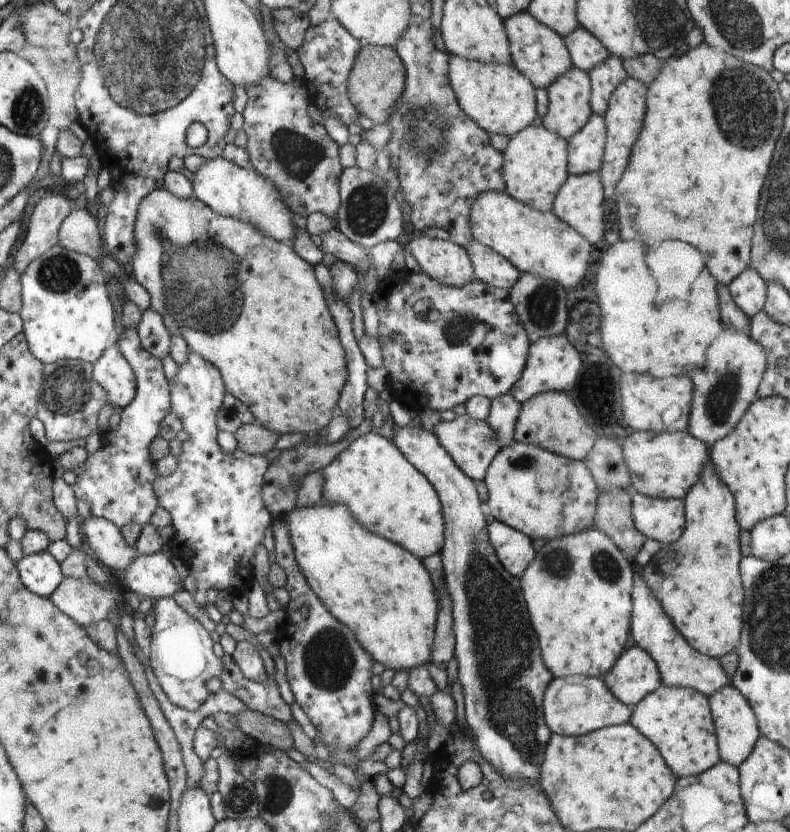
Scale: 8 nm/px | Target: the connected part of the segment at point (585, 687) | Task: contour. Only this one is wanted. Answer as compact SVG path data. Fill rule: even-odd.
M569 676L550 681L543 694L545 723L552 733L565 737L577 737L592 731L626 724L632 716L633 707L620 702L603 679Z

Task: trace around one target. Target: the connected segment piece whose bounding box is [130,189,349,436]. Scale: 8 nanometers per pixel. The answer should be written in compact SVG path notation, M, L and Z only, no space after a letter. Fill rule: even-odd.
M156 189L143 198L139 206L138 220L135 222L134 235L136 252L130 264L132 264L136 282L150 293L150 308L158 311L158 314L164 318L170 334L182 336L190 349L218 369L226 392L243 402L252 411L256 423L277 432L280 436L291 432L314 435L328 426L331 418L337 414L337 402L348 380L346 353L345 348L340 346L339 330L329 311L323 288L314 276L314 267L301 259L292 245L281 243L262 234L252 223L218 214L198 198L181 199L164 189ZM234 284L240 290L238 298L234 298Z

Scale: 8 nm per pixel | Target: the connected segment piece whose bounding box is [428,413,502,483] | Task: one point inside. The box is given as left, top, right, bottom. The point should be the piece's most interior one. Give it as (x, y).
(472, 444)

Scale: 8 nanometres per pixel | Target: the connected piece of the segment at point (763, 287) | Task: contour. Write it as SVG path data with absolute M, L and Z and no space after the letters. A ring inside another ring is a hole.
M756 269L743 270L728 286L737 307L752 318L763 310L767 297L767 284Z

